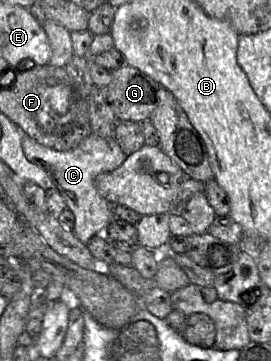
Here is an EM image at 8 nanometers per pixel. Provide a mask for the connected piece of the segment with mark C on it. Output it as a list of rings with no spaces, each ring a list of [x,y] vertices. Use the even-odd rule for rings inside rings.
[[[22,132],[22,148],[30,162],[46,171],[53,187],[64,198],[67,209],[74,215],[73,232],[76,237],[86,245],[94,236],[104,234],[107,225],[114,218],[113,205],[98,192],[94,179],[100,173],[118,168],[127,158],[114,136],[103,138],[92,133],[74,149],[57,151]]]

